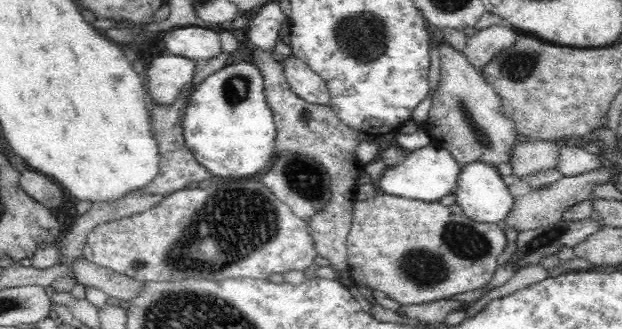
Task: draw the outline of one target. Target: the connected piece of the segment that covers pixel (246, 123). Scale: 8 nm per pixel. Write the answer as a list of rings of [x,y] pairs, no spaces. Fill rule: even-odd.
[[[251,55],[225,65],[195,87],[183,119],[184,138],[214,178],[258,176],[275,156],[277,128],[268,105],[263,66]]]

